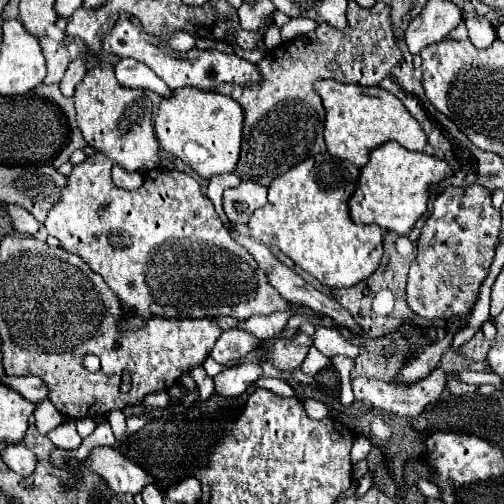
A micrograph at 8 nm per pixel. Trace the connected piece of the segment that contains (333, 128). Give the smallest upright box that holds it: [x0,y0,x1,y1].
[314,80,428,168]

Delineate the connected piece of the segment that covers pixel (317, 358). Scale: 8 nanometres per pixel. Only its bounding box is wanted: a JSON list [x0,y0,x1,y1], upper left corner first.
[302,346,332,376]

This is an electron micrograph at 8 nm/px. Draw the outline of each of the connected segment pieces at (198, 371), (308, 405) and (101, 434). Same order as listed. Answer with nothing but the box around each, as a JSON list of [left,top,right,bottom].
[[192,365,212,400],[304,398,328,420],[72,420,114,464]]

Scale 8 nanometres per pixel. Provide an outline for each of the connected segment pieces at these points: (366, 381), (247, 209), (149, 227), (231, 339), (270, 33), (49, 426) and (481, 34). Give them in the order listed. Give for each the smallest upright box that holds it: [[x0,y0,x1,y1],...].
[[352,368,448,418],[224,182,266,226],[46,153,292,326],[210,328,260,364],[264,24,282,52],[34,400,66,434],[466,16,496,48]]

